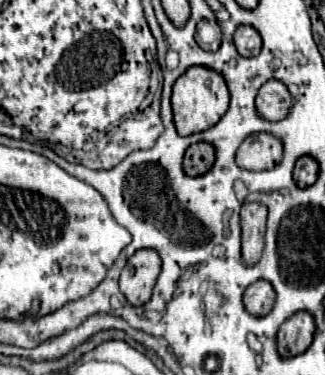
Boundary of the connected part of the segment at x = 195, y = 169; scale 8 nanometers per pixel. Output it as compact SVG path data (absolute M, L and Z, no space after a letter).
M208 142L192 144L184 154L184 172L188 176L202 176L214 164L214 146Z

